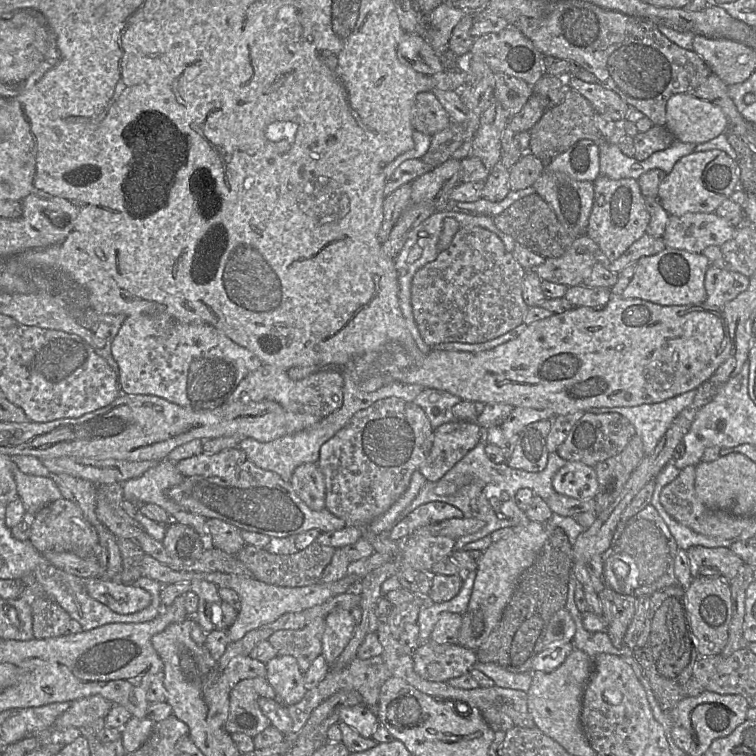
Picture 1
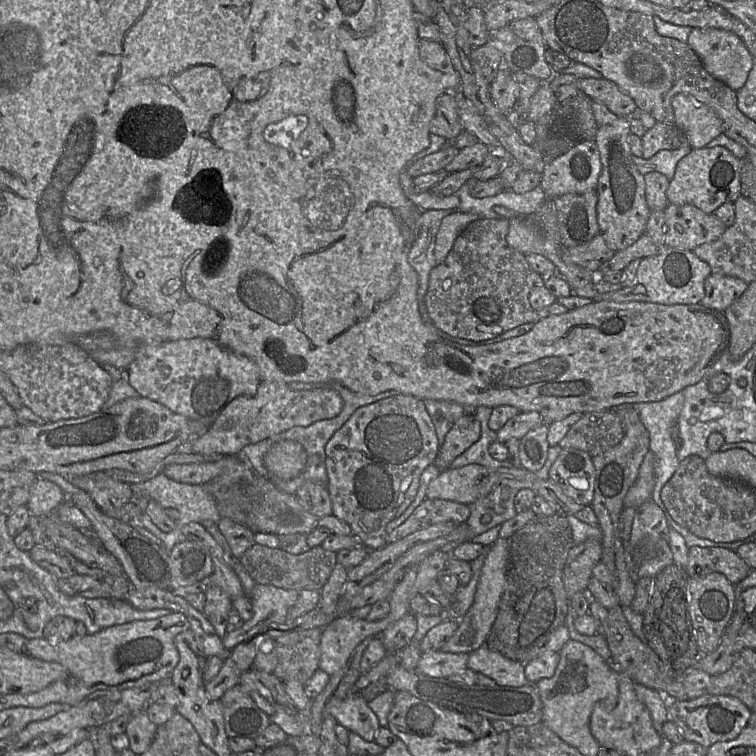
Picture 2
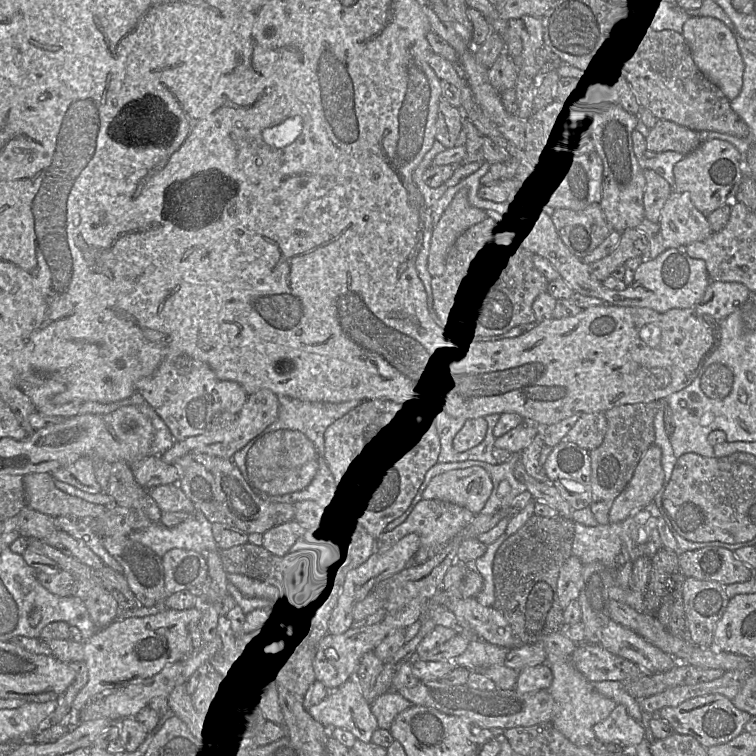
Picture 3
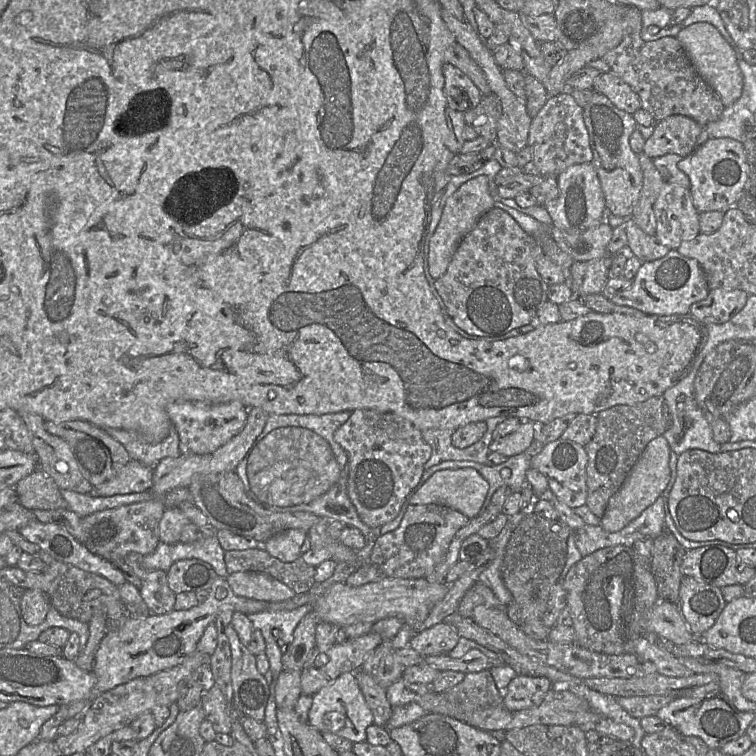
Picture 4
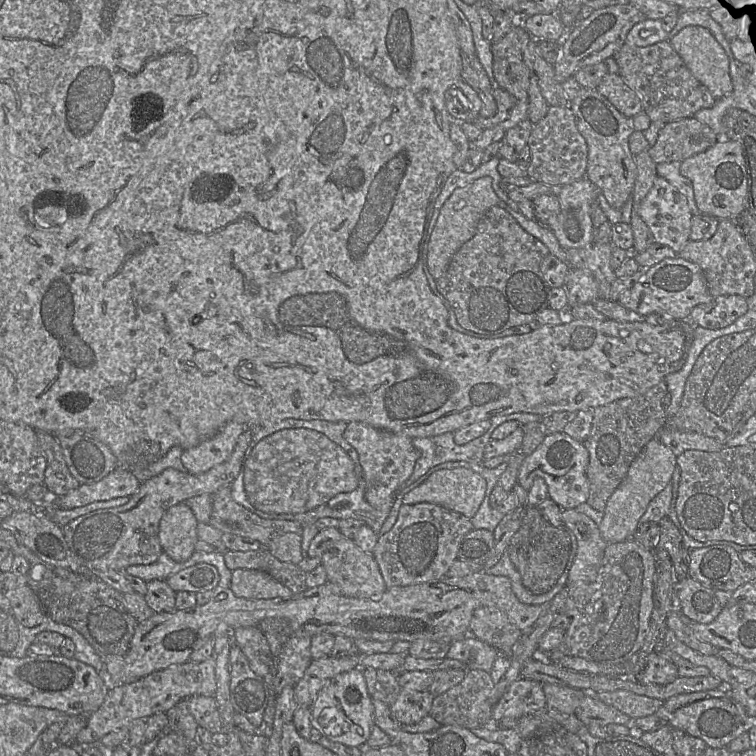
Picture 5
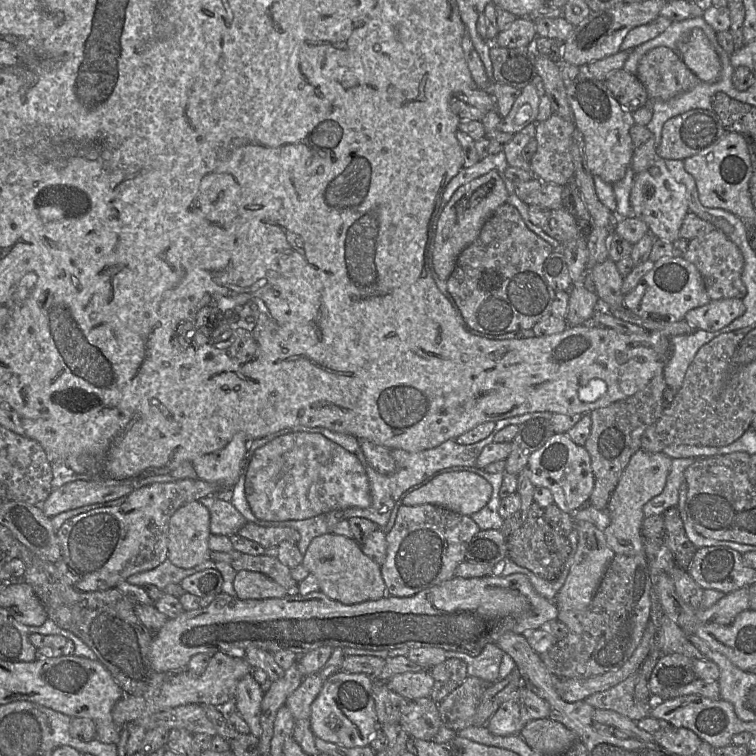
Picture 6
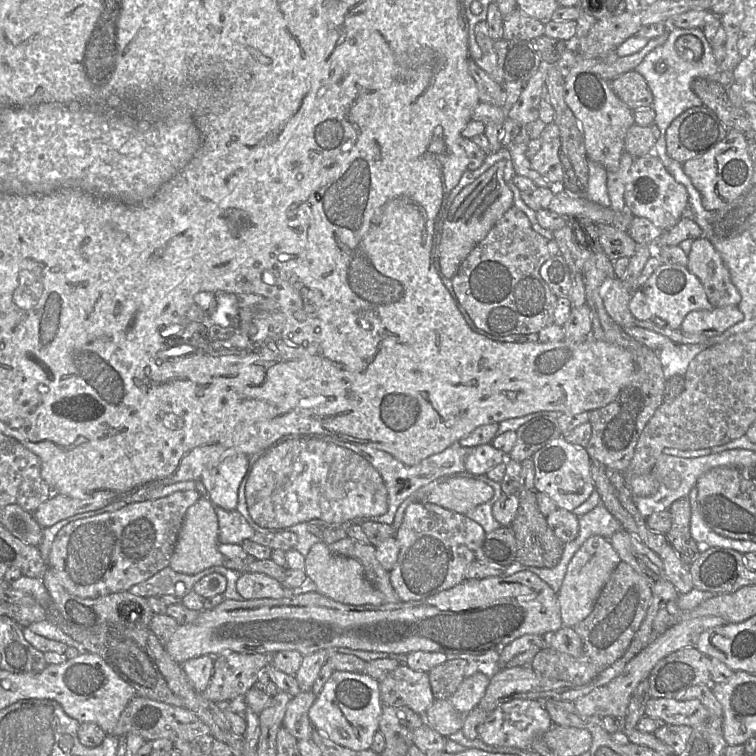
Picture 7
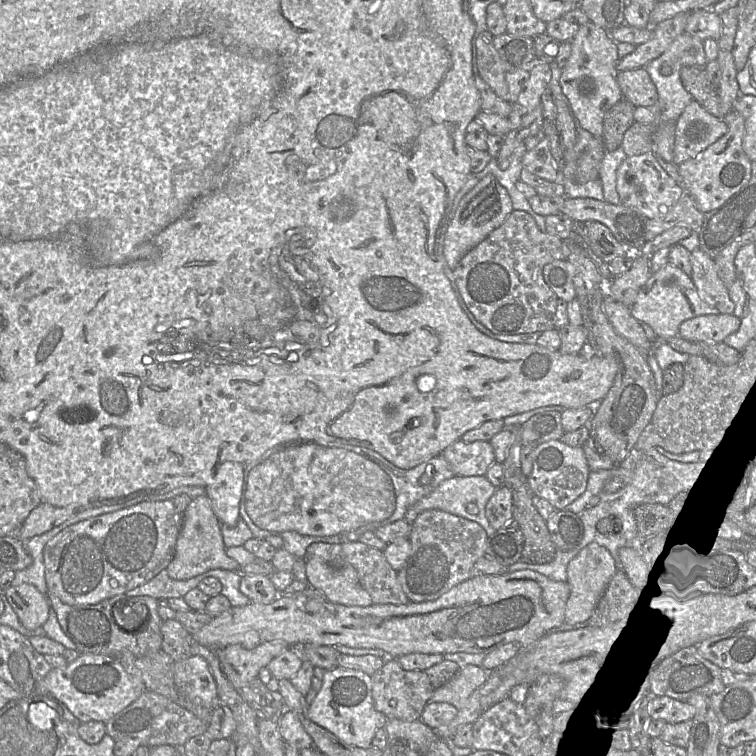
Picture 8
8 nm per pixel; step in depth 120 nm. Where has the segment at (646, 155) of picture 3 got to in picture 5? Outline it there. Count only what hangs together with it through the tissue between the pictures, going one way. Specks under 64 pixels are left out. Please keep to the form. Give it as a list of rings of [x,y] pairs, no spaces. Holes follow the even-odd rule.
[[[692,116],[665,123],[656,143],[647,151],[656,164],[682,162],[713,146],[717,141],[718,135],[712,128]]]

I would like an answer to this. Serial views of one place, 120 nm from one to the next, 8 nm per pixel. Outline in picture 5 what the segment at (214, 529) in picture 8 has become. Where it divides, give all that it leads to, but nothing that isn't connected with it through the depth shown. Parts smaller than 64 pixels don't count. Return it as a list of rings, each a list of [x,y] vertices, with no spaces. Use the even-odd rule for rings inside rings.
[[[186,502],[170,507],[159,523],[158,537],[163,552],[176,562],[188,560],[196,551],[198,523]]]

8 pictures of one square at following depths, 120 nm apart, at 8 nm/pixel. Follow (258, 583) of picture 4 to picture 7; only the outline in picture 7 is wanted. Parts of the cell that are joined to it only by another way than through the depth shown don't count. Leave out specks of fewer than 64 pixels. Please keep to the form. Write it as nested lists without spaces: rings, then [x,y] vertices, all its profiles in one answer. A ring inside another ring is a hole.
[[[243,572],[237,580],[236,589],[244,600],[281,599],[285,596],[281,583],[258,572]]]

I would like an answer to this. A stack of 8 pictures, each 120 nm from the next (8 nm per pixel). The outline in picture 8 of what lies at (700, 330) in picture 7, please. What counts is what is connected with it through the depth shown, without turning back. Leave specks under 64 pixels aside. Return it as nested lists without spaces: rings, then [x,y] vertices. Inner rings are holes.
[[[733,314],[701,315],[683,321],[679,336],[691,342],[715,344],[736,332],[741,320]]]

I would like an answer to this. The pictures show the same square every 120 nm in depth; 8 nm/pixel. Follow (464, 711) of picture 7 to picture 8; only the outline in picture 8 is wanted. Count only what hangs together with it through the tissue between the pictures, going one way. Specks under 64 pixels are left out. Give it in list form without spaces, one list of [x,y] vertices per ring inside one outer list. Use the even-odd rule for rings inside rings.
[[[467,665],[446,684],[435,689],[428,703],[449,703],[460,710],[487,678],[488,672],[482,666]]]

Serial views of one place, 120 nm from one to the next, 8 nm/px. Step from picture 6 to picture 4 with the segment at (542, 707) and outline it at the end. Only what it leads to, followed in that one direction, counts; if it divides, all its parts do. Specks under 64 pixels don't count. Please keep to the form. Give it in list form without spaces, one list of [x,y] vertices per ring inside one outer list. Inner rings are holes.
[[[516,675],[503,692],[503,705],[510,711],[539,706],[551,688],[552,683],[546,677]]]

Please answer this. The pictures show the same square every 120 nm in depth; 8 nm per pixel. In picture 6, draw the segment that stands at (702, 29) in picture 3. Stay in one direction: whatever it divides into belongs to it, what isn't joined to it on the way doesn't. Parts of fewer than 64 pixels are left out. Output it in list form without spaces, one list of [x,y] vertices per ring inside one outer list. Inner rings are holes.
[[[694,28],[686,32],[678,42],[677,53],[701,81],[715,83],[720,79],[720,58],[703,30]]]

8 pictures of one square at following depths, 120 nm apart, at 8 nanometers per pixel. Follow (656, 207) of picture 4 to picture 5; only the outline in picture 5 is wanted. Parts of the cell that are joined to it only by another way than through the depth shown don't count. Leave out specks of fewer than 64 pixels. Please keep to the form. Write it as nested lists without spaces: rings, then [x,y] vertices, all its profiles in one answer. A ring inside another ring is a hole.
[[[656,177],[653,186],[639,206],[641,219],[651,230],[655,241],[671,247],[676,253],[690,239],[691,218],[693,216],[685,194],[665,178]]]

